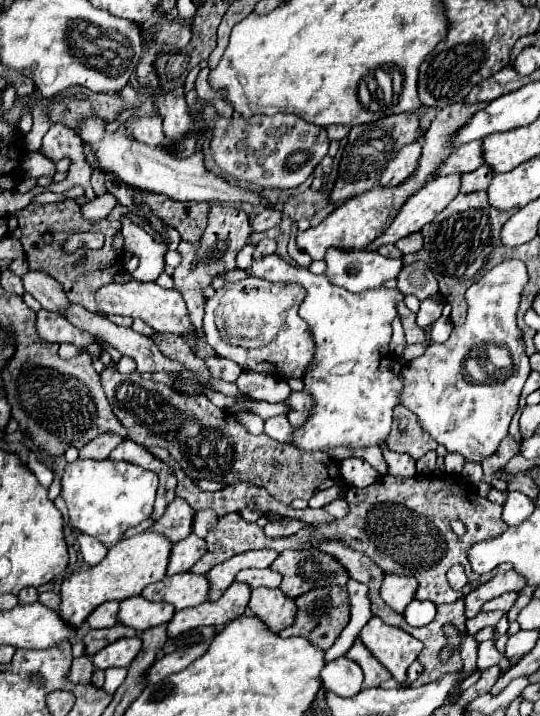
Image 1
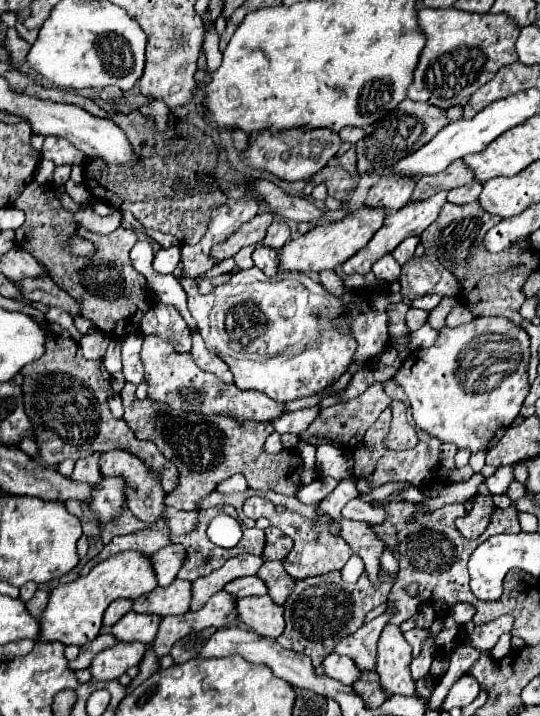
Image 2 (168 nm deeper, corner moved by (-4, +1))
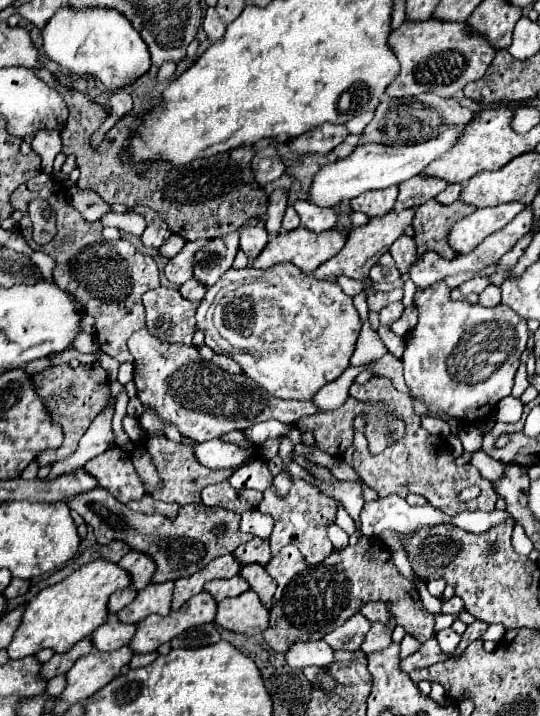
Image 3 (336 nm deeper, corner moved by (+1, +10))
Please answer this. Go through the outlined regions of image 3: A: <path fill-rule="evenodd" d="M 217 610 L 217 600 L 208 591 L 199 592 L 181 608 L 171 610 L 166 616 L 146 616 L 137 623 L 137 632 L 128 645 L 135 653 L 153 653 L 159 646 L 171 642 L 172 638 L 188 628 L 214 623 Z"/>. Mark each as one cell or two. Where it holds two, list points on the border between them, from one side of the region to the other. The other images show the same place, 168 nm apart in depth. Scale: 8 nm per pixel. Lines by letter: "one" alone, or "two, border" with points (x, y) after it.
A: one

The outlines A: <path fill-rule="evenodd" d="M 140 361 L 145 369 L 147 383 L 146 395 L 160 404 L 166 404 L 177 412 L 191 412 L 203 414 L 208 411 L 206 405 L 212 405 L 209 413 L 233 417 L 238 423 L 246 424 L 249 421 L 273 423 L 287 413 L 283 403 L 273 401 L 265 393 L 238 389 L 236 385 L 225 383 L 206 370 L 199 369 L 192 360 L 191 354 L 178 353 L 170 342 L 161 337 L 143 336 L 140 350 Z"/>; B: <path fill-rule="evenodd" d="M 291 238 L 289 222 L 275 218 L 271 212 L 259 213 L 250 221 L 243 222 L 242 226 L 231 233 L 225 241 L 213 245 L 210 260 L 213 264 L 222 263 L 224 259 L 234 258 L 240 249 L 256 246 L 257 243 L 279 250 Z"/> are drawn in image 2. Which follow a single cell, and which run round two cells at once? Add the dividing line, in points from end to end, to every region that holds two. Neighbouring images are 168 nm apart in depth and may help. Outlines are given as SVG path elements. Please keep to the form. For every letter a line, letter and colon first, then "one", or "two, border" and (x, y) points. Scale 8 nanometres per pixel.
A: one
B: two, border (275, 218), (265, 230), (261, 242)

